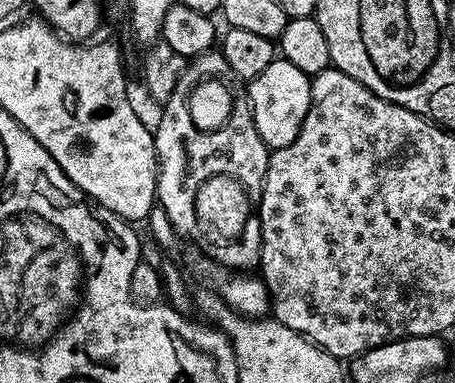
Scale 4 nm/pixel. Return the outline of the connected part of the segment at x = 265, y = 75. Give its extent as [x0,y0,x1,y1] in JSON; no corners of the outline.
[247,56,313,151]

